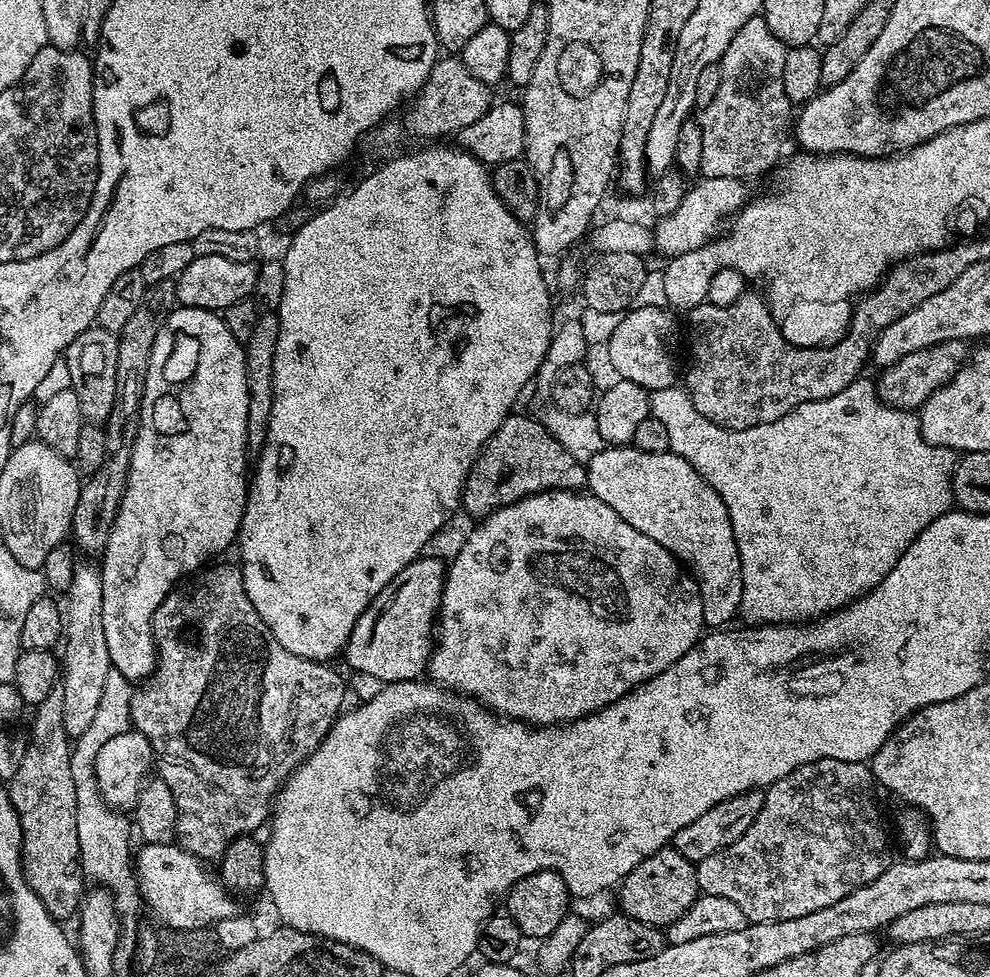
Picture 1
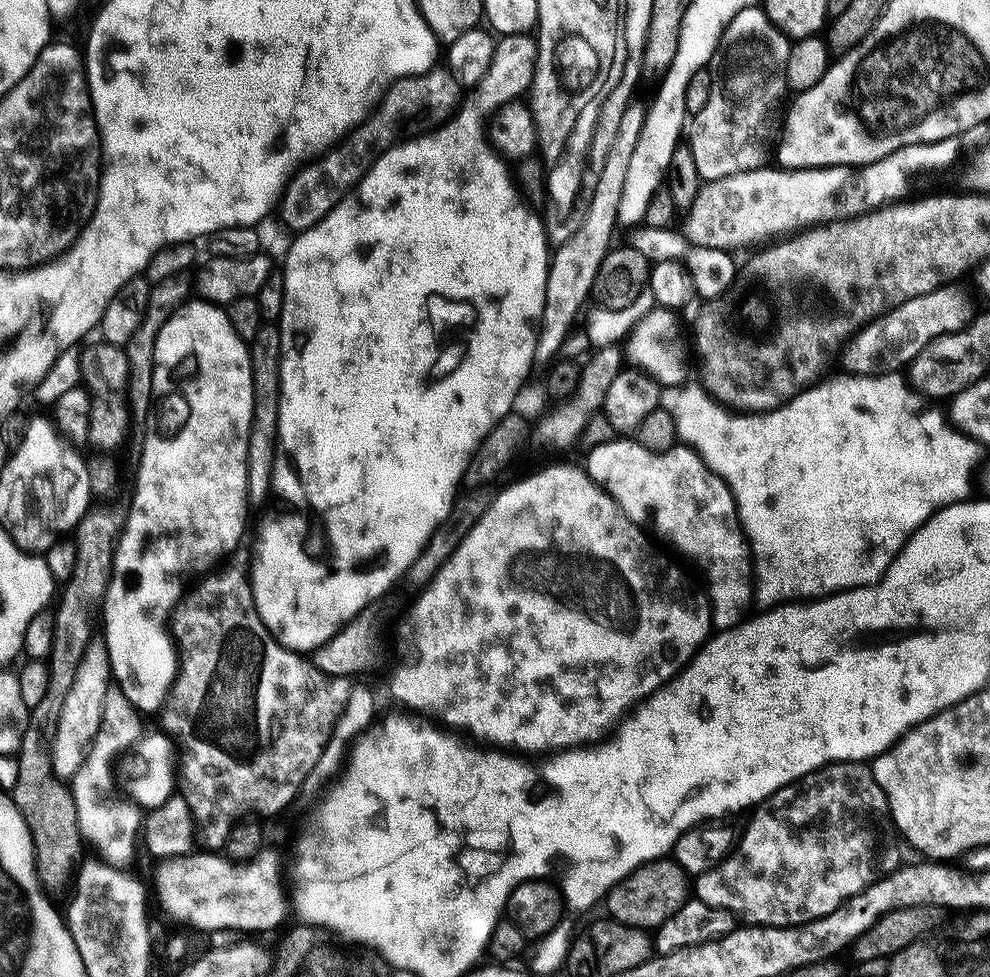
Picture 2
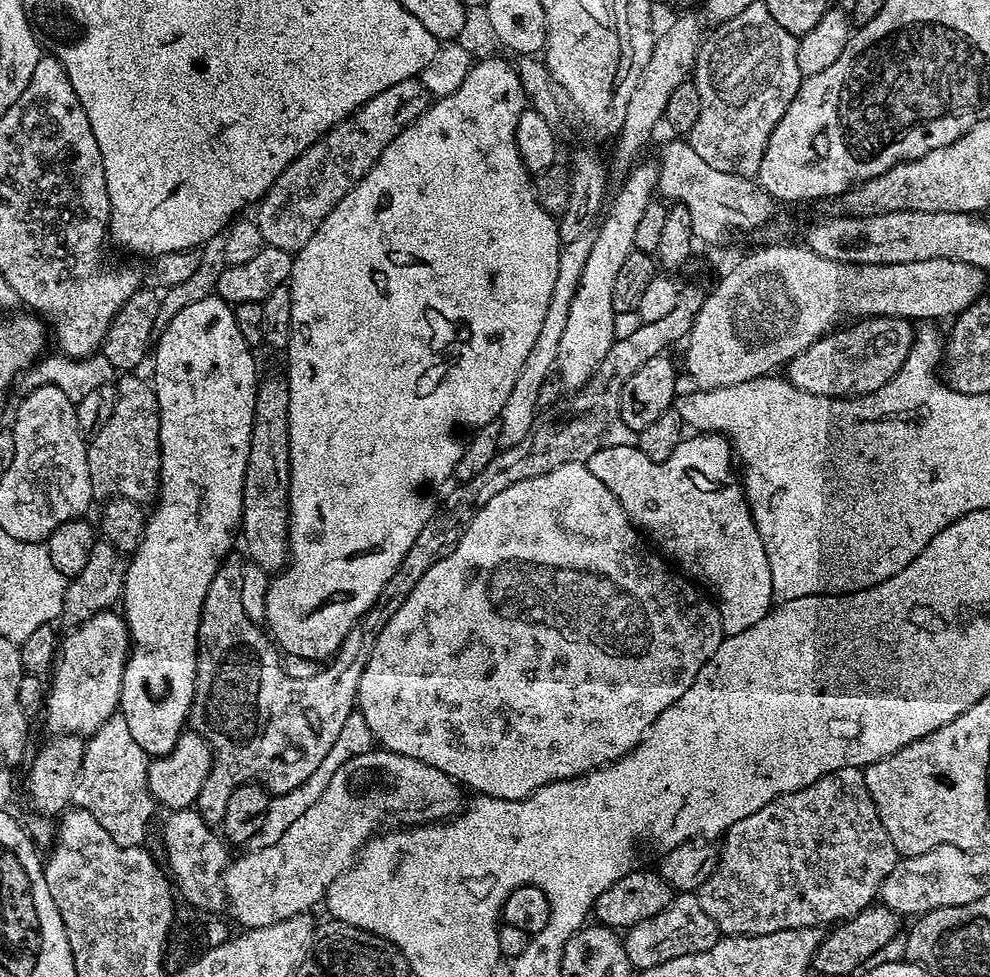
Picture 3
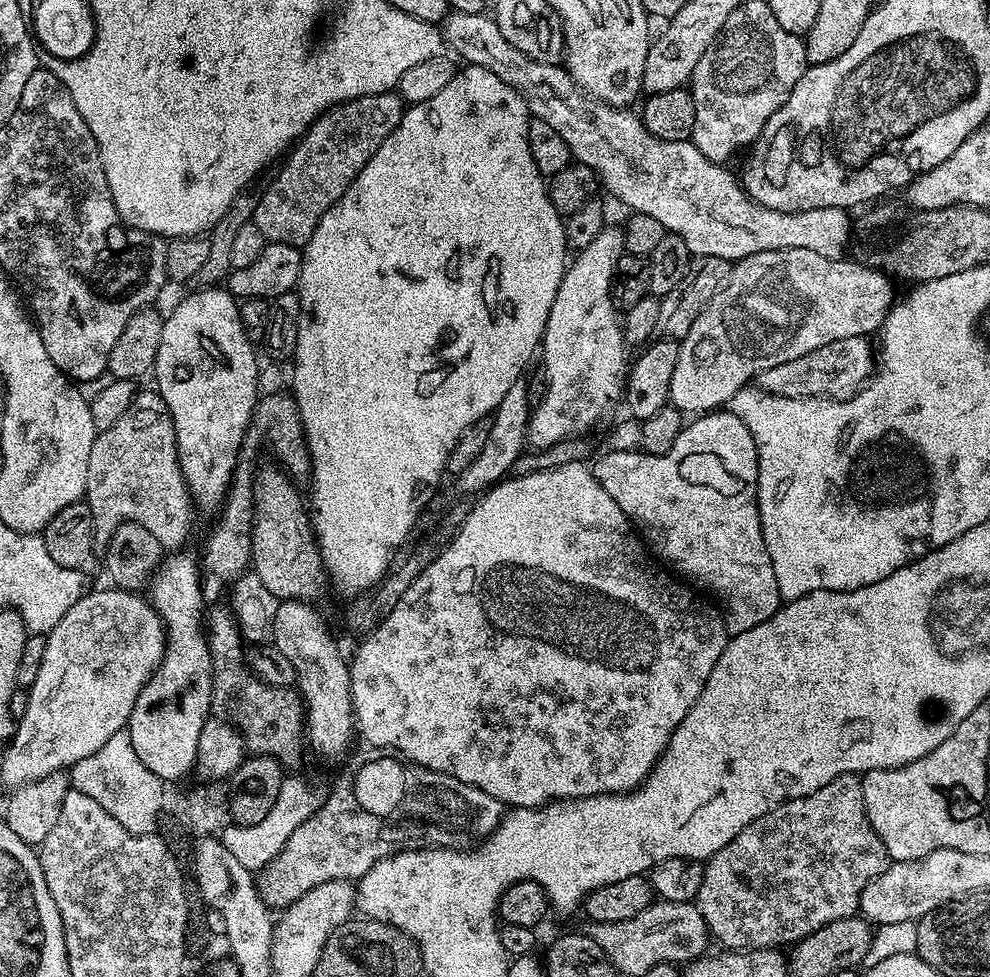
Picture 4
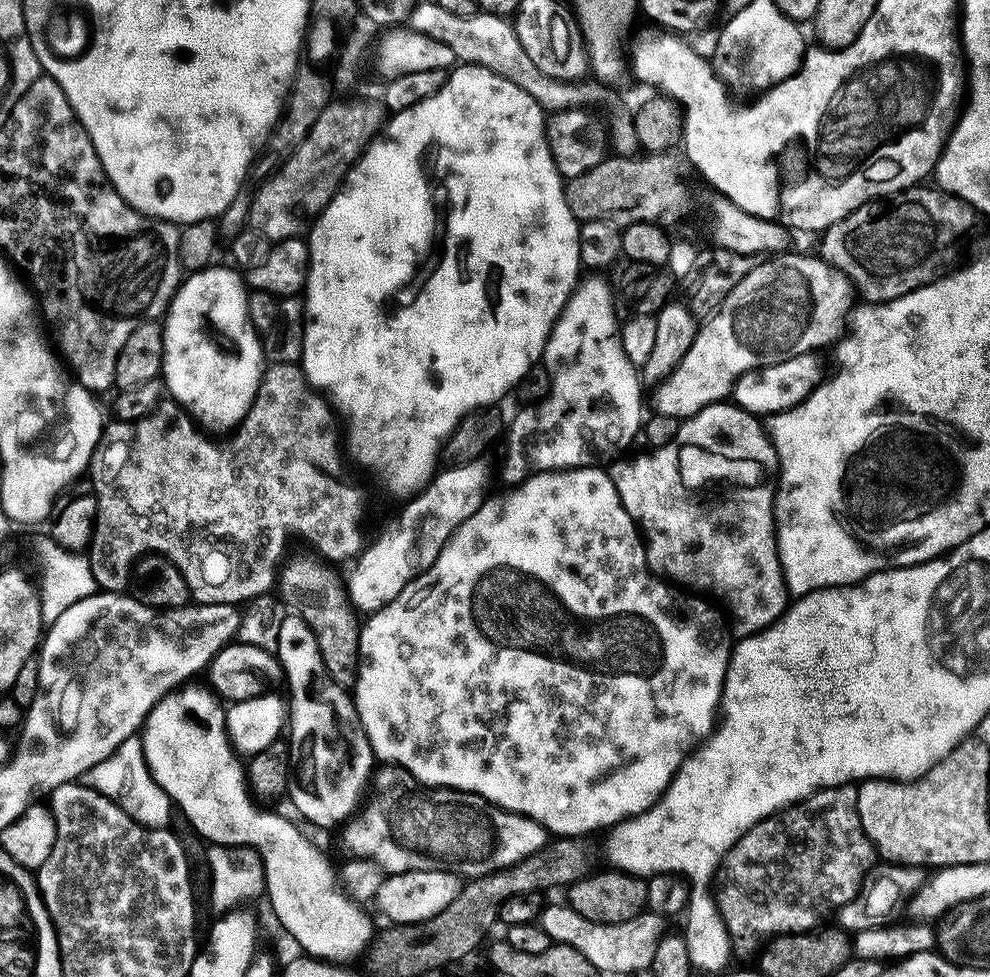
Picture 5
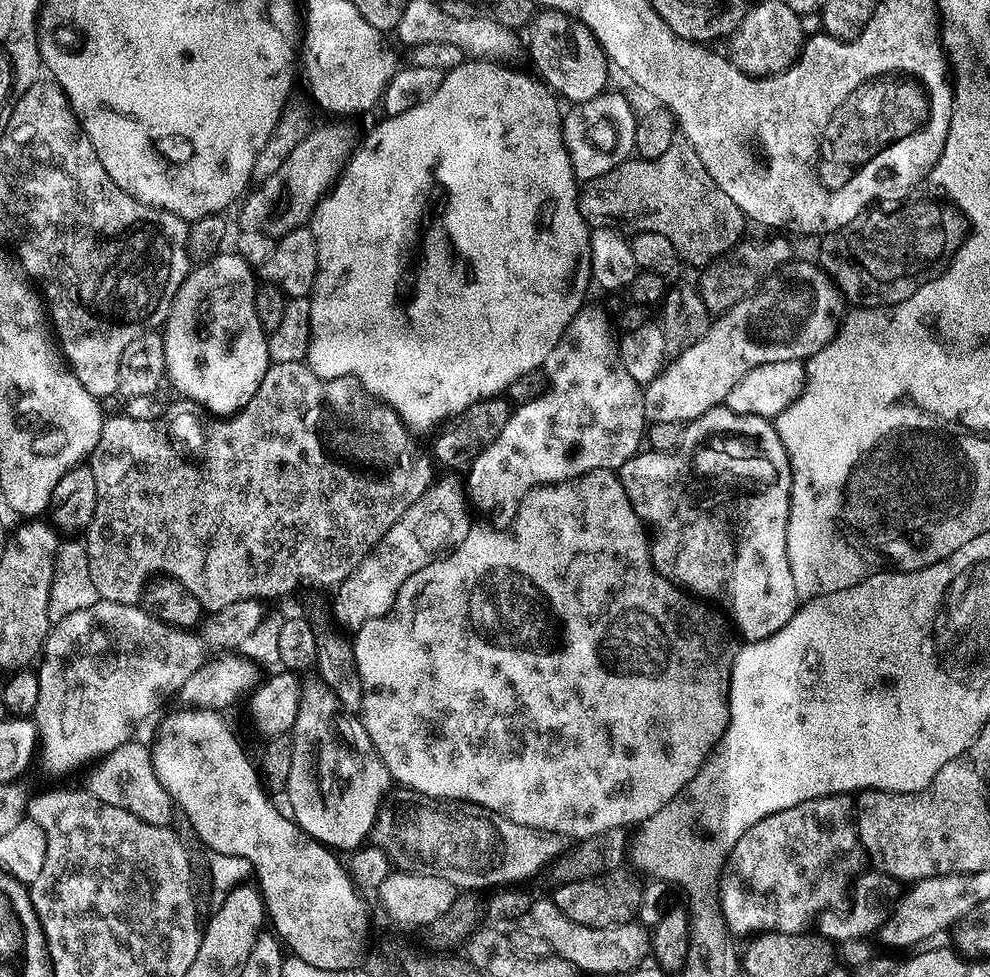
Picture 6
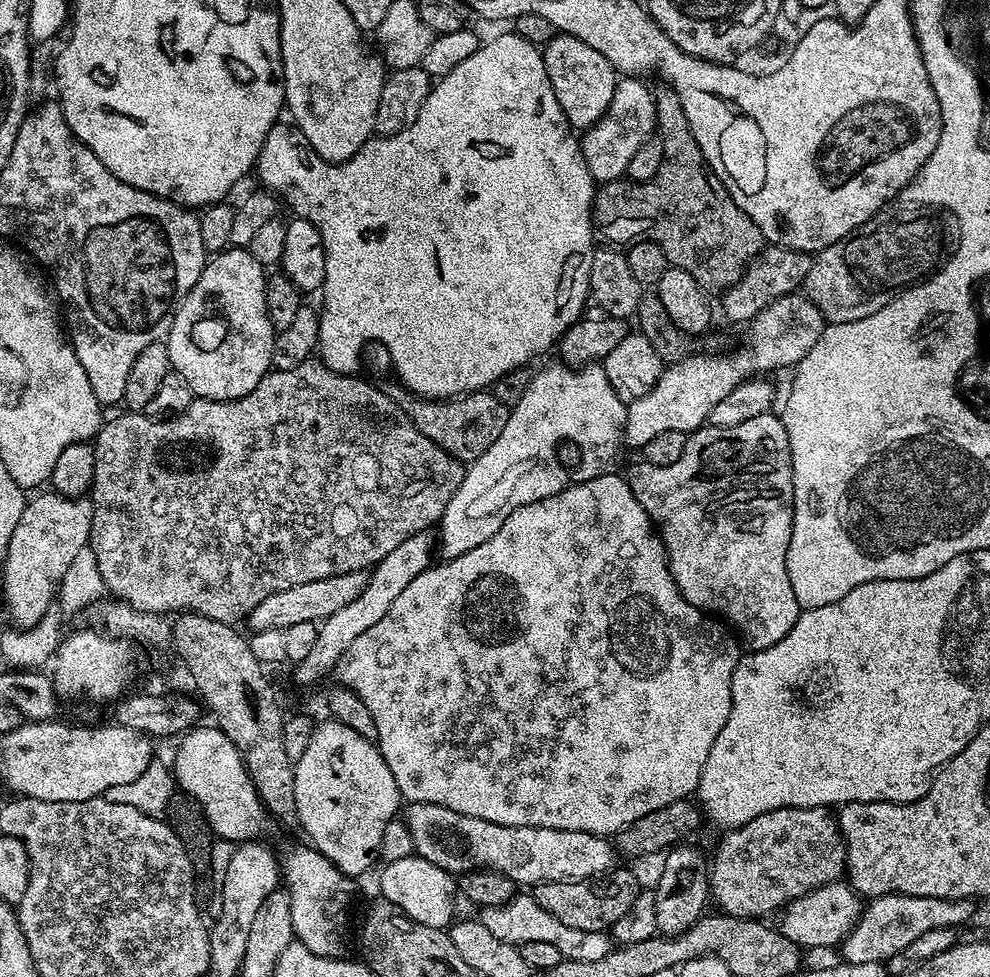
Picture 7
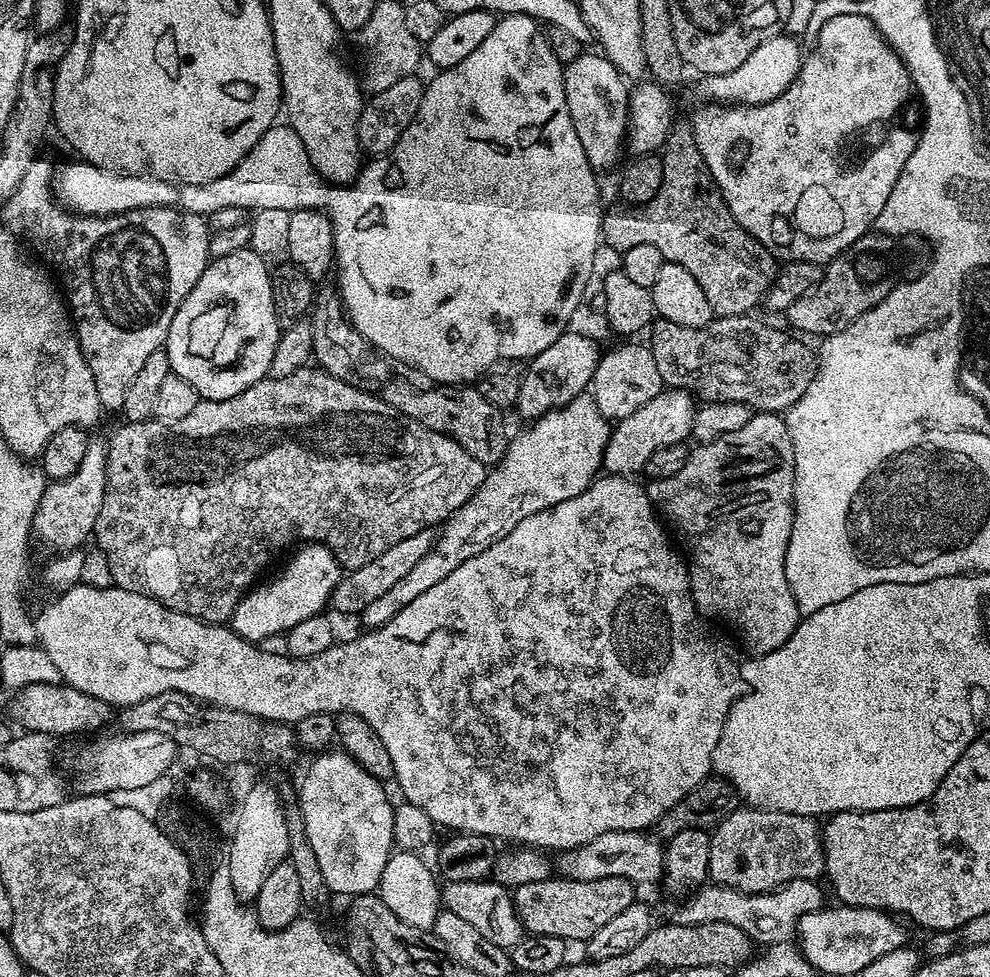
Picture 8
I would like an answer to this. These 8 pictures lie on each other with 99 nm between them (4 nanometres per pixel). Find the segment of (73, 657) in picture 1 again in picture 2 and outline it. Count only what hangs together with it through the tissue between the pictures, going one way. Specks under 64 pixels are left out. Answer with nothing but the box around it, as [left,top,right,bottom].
[50,638,111,779]

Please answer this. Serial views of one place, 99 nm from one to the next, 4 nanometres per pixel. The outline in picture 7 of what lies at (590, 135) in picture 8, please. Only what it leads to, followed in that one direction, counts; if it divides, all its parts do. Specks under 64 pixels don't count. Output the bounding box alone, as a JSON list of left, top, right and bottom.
[542,33,618,130]

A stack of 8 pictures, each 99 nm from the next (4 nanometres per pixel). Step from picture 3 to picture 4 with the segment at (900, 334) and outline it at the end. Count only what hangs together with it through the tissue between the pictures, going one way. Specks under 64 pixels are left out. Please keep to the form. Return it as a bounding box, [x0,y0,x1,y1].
[762,336,874,400]

